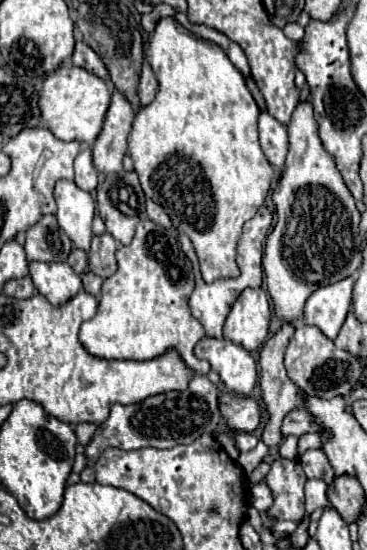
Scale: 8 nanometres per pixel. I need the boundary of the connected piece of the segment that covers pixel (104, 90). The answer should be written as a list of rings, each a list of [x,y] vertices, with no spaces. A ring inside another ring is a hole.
[[[60,65],[58,69],[46,73],[42,89],[38,91],[38,109],[42,119],[54,137],[62,141],[78,139],[82,143],[92,143],[102,129],[102,119],[110,103],[110,89],[104,79],[88,73],[80,67]]]

